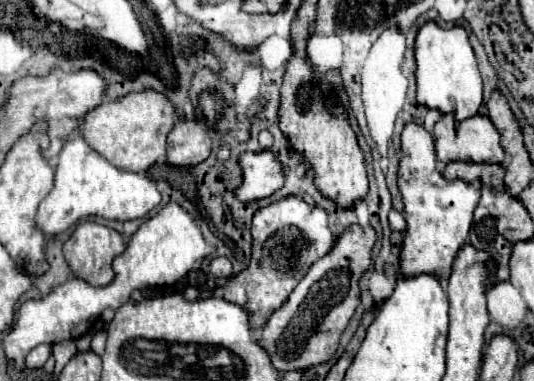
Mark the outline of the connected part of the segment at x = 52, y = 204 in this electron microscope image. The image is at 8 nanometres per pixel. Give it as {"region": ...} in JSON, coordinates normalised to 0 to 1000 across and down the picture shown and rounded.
{"region":[[[140,346],[125,362],[110,399],[110,430],[103,446],[103,493],[77,530],[69,556],[69,593],[96,625],[163,567],[189,567],[200,577],[253,577],[275,567],[301,530],[294,478],[275,457],[234,451],[182,404],[163,367]]]}

